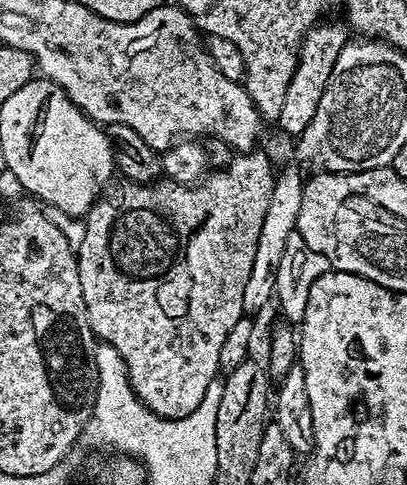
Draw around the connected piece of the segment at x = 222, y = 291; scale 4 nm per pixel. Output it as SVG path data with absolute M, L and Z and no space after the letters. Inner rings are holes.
M252 150L232 155L227 168L220 172L208 171L203 179L192 184L178 184L166 178L160 178L150 184L118 182L112 188L104 187L101 195L85 213L85 238L77 246L79 273L81 274L81 294L85 298L85 310L89 314L89 326L95 331L102 343L108 344L121 354L127 367L127 377L135 397L150 412L164 416L167 420L180 420L193 412L205 398L211 384L216 383L220 375L219 359L221 345L229 335L229 330L244 319L242 302L245 299L245 282L249 282L249 273L253 271L253 258L257 255L257 238L261 238L261 226L265 223L265 213L273 198L273 186L277 175L271 169L271 160L260 150Z

